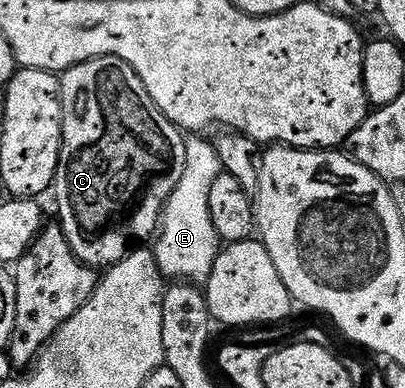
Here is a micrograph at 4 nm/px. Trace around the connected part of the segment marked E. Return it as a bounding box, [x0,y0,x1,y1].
[151,136,222,283]

